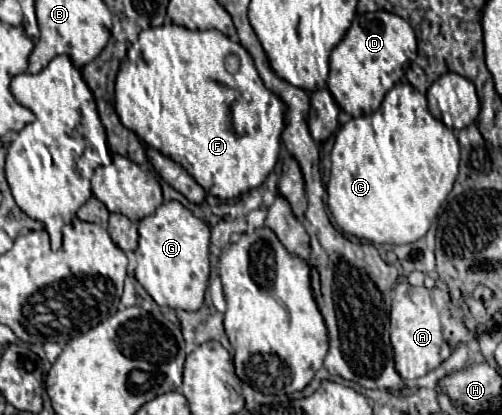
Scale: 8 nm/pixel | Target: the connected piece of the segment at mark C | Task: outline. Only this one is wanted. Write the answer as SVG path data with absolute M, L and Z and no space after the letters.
M396 83L376 113L350 119L338 129L326 185L328 210L340 230L358 239L390 245L414 243L426 235L440 205L448 197L458 175L458 161L458 139L452 129L430 115L426 95L410 87L410 83Z

